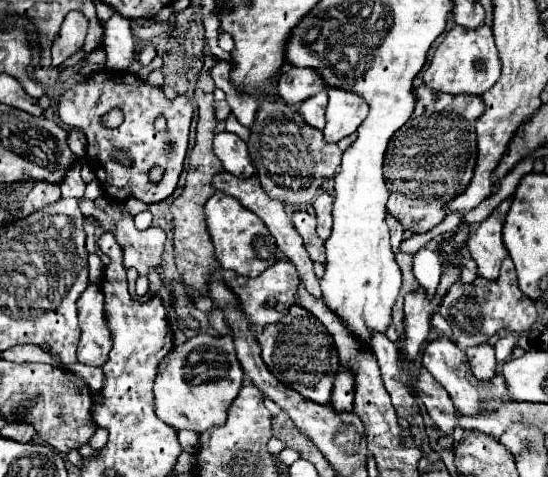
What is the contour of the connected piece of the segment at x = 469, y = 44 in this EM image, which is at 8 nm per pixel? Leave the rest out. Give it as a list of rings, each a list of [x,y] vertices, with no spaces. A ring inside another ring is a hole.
[[[454,25],[436,47],[434,57],[430,61],[428,71],[424,73],[424,85],[432,91],[450,93],[450,95],[482,95],[486,93],[502,73],[502,65],[498,59],[496,43],[492,29],[488,25],[480,27],[480,31],[466,31],[460,25]]]

